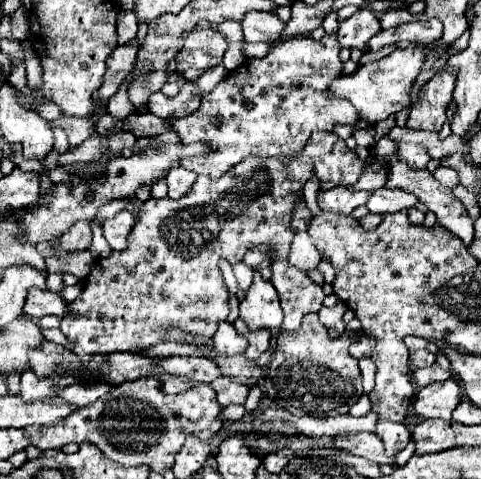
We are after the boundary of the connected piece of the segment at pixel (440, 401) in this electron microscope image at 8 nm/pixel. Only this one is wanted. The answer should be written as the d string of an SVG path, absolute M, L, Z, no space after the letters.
M450 377L446 381L423 387L416 401L412 403L412 409L424 419L446 417L450 421L452 411L462 403L462 399L464 399L462 387L458 385L456 377Z

